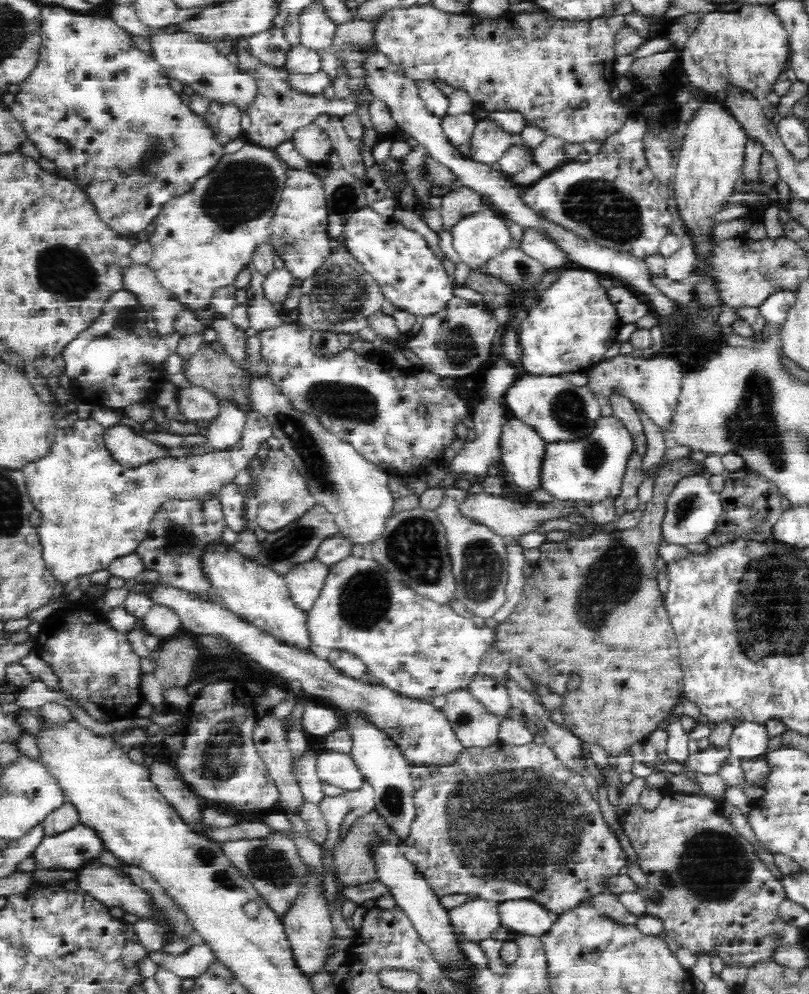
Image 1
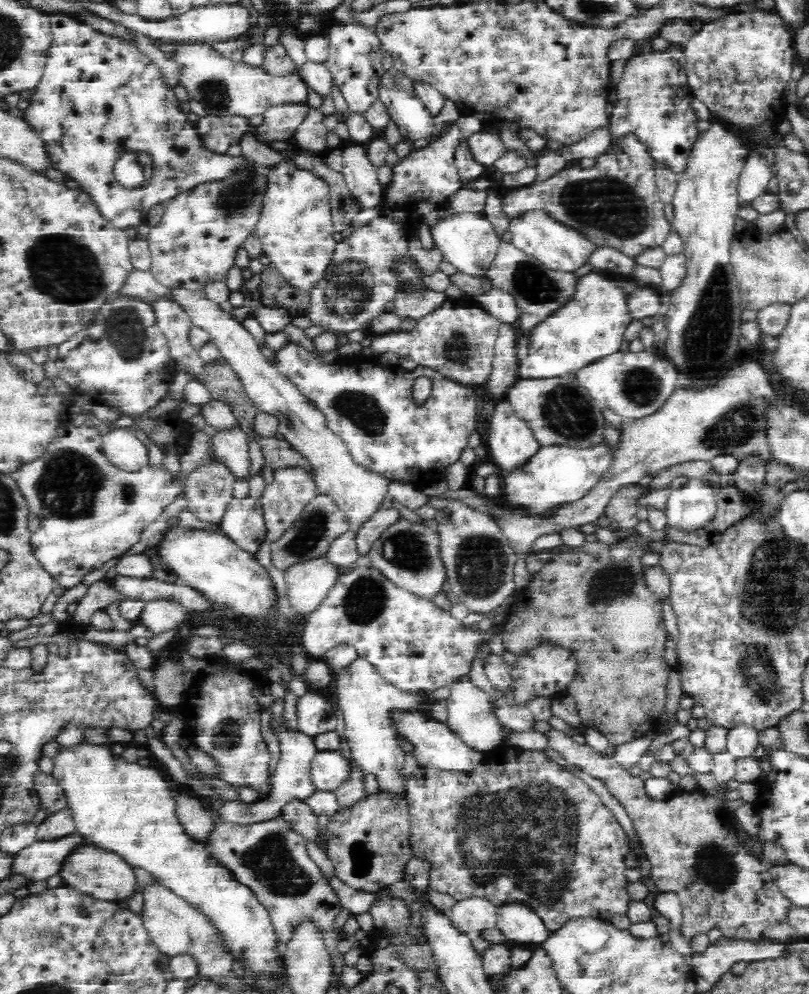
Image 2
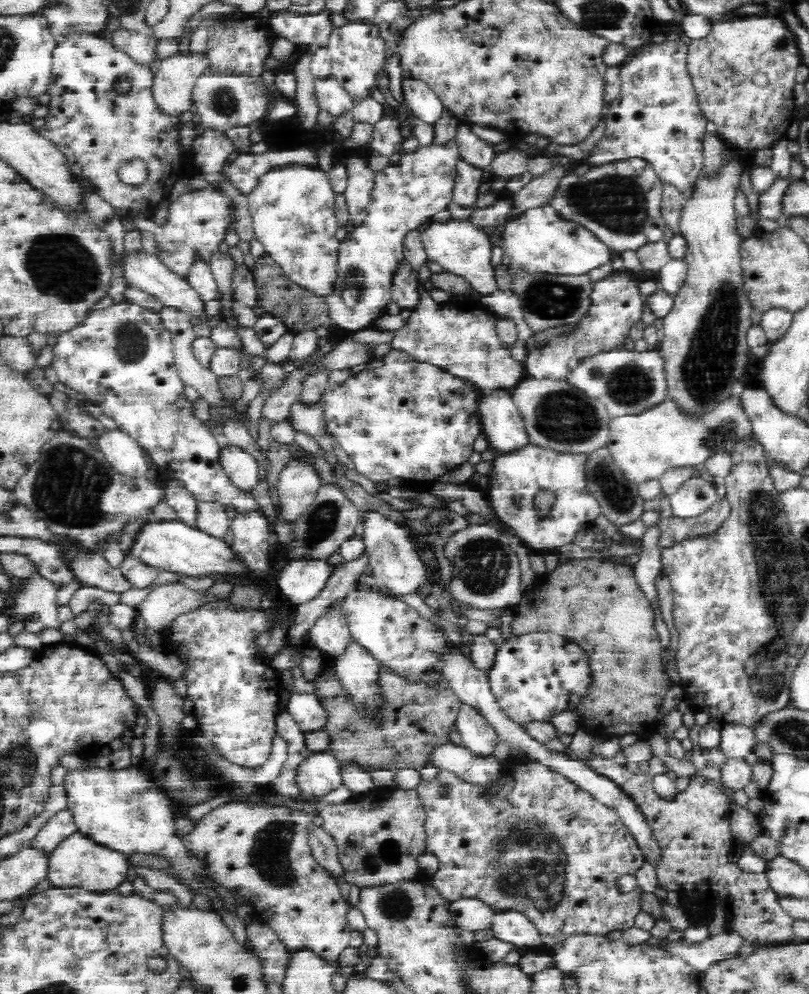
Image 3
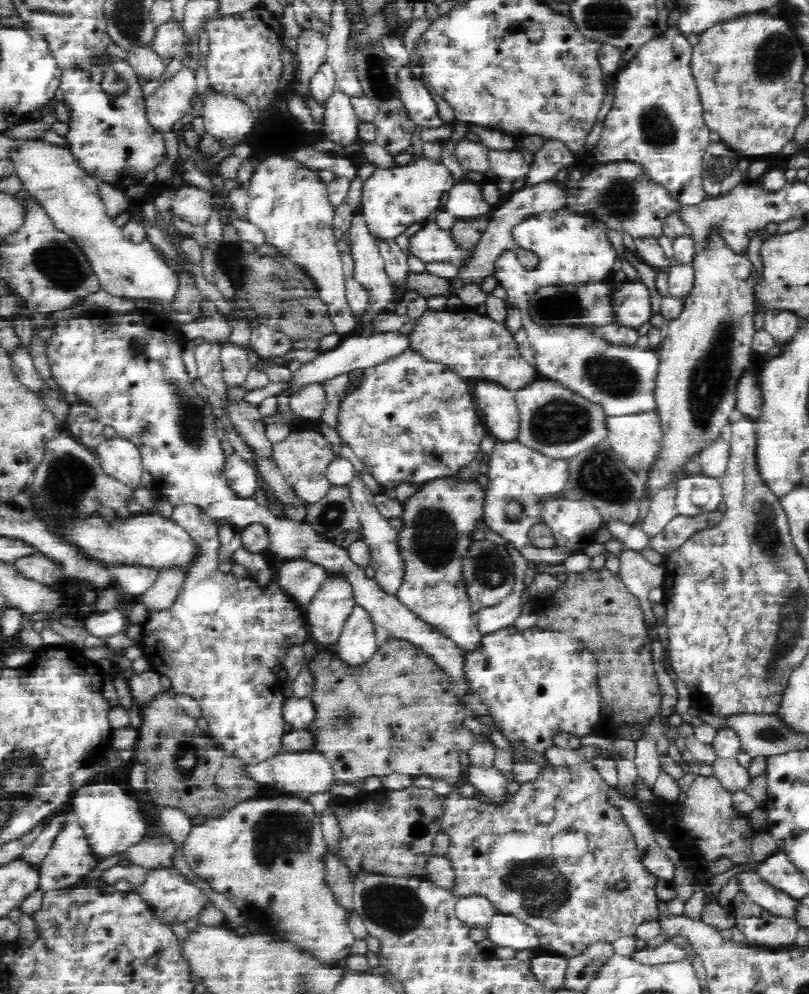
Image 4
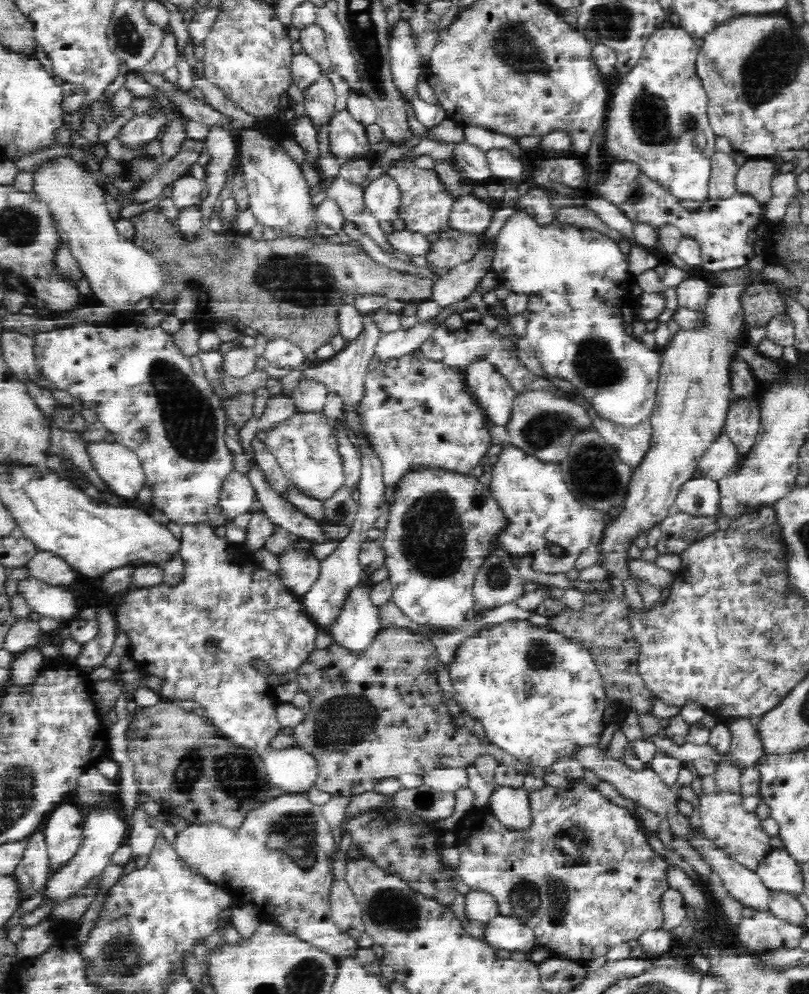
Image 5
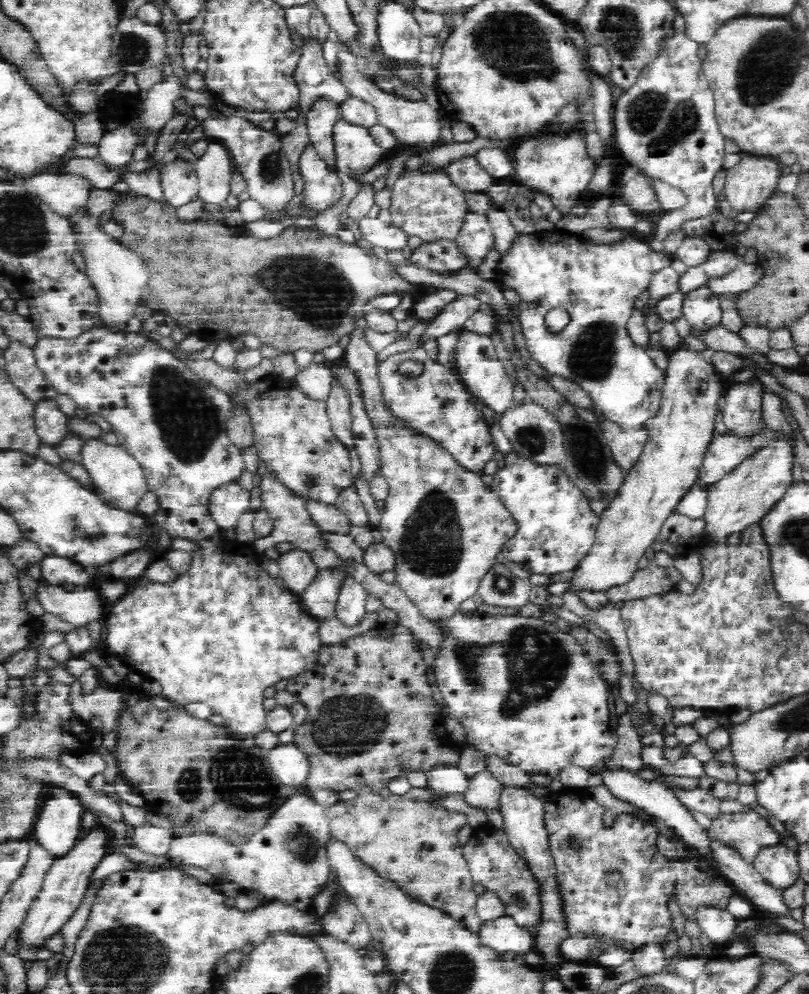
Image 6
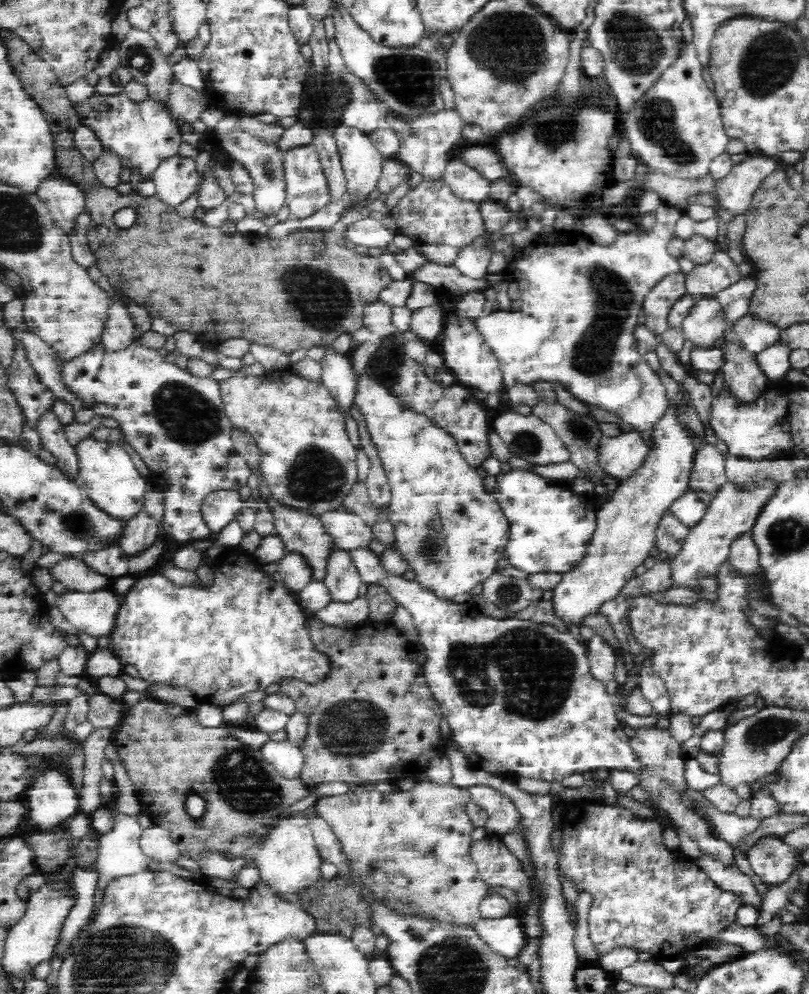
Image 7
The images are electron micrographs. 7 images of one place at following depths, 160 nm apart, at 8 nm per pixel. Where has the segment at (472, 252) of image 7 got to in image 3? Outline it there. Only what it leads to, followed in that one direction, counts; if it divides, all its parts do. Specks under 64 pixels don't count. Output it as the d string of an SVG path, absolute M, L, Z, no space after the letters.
M460 159L456 164L455 186L452 192L452 200L462 207L473 208L478 196L478 186L482 184L488 175L488 171L476 168L472 164Z

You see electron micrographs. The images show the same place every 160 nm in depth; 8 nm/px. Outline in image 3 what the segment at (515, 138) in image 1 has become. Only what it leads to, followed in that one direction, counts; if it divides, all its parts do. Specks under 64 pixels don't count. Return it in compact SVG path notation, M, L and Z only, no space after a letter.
M461 123L455 137L460 158L476 168L488 171L497 154L494 145L476 135L470 124Z

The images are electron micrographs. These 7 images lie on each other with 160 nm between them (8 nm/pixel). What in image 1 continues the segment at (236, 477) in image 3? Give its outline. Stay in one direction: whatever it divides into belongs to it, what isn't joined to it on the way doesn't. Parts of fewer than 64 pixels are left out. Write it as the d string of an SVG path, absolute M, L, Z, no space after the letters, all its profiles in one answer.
M218 400L218 413L208 422L206 445L211 450L231 449L241 439L246 420L247 412L234 400Z

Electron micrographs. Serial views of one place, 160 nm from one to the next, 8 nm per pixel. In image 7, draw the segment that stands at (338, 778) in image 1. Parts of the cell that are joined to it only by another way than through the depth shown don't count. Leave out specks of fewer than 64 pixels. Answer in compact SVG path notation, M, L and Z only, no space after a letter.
M288 740L281 742L269 742L261 752L278 775L286 779L296 779L301 776L305 759L298 744Z

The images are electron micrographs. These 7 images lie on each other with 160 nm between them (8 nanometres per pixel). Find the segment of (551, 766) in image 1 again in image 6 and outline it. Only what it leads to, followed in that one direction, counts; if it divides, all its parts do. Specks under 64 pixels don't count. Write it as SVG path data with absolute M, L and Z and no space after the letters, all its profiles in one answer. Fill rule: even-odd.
M562 788L550 791L550 798L544 801L545 829L548 839L548 850L556 868L556 888L561 900L561 918L567 936L583 934L589 938L594 947L588 954L588 963L594 963L603 952L600 951L604 938L626 940L639 946L648 943L660 943L672 926L668 902L678 894L680 911L688 917L694 917L698 905L712 905L725 908L736 891L725 879L717 877L714 871L702 872L692 862L673 860L665 857L656 847L657 829L652 822L635 814L620 814L610 827L604 826L604 806L589 797L581 789ZM486 822L473 829L472 838L462 847L463 857L472 876L472 883L474 885L482 884L484 890L497 894L498 898L503 902L504 915L511 916L516 921L516 924L519 924L522 928L536 931L543 920L543 888L539 878L531 872L528 861L523 856L520 856L520 853L509 843L507 834L503 829Z

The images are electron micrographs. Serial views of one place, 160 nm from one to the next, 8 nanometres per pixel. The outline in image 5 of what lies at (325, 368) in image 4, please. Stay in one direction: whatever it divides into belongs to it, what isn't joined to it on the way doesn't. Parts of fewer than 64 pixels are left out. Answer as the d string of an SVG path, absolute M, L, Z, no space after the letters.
M432 322L416 323L408 330L396 330L392 333L384 333L376 343L373 356L380 362L390 361L390 358L404 356L421 348L422 342L428 340L433 328L437 324Z

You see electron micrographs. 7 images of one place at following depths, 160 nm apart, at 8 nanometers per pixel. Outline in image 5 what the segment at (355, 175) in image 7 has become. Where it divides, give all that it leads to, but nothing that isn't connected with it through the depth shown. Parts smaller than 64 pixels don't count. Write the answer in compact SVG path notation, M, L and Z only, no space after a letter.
M348 109L336 111L328 122L329 145L340 164L352 159L362 159L373 153L365 133L365 126L358 122Z

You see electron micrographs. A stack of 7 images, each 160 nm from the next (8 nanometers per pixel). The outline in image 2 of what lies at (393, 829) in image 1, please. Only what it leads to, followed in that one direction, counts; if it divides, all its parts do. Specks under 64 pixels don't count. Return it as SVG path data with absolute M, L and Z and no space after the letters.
M357 657L356 660L346 670L342 670L338 674L336 681L335 696L338 701L338 706L342 710L342 716L344 716L344 737L348 741L348 747L350 747L350 755L352 755L352 761L356 763L356 767L360 770L360 773L364 775L372 774L378 783L378 789L380 793L384 793L392 797L392 803L394 805L400 805L401 801L405 798L405 758L407 752L403 750L403 744L399 742L399 738L391 725L391 710L392 709L418 709L426 702L434 702L437 700L447 700L450 695L451 686L444 686L436 692L426 692L424 694L412 694L405 693L398 690L392 684L388 684L384 680L383 676L378 674L378 671L364 658Z

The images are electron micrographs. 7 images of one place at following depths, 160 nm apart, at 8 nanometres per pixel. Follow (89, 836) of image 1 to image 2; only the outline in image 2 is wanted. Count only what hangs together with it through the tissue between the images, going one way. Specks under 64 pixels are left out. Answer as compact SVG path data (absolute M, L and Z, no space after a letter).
M78 832L57 839L37 840L14 855L13 874L22 874L31 883L46 881L59 875L68 856L84 844L86 839Z

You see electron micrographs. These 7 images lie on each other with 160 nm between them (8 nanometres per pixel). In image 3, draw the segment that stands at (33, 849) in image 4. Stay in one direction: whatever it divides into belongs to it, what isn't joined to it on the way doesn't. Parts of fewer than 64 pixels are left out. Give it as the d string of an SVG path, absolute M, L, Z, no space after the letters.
M67 810L54 814L52 819L48 819L46 824L37 832L31 846L37 849L47 849L53 851L62 840L77 831L76 823L72 814Z

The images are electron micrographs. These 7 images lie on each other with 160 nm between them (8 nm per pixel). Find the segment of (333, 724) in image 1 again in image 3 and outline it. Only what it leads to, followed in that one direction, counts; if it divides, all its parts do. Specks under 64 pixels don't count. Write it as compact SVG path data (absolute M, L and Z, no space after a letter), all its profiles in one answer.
M292 692L286 711L305 734L322 730L328 722L328 713L315 693Z

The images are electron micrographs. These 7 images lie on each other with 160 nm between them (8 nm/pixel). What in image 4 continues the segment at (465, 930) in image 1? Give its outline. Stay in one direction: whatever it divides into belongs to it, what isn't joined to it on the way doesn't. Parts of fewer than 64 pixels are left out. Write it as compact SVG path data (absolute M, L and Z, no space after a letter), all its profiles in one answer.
M466 896L455 901L455 915L469 928L487 928L496 914L485 896Z

